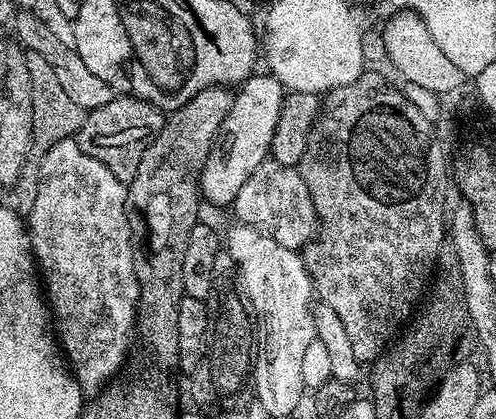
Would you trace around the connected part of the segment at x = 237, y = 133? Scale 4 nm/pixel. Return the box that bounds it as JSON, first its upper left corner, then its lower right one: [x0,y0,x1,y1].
[201,72,286,207]

